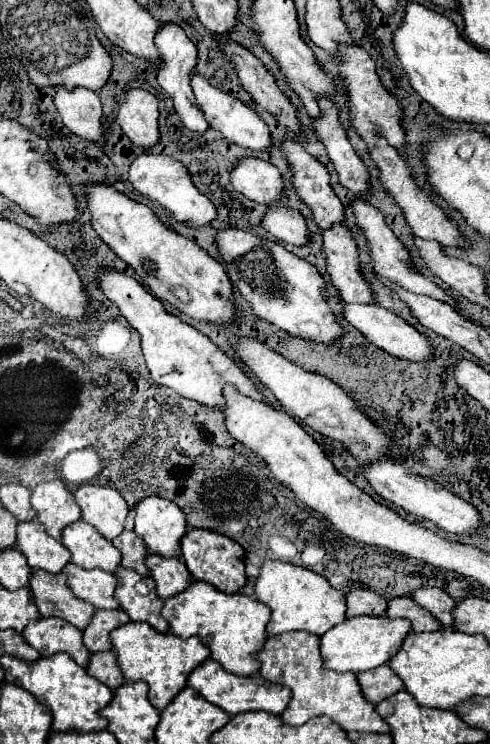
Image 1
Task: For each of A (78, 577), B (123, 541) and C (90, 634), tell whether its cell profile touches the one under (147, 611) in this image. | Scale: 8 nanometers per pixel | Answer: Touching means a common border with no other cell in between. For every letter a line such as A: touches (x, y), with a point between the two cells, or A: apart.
A: touches (114, 590)
B: touches (134, 570)
C: touches (125, 612)

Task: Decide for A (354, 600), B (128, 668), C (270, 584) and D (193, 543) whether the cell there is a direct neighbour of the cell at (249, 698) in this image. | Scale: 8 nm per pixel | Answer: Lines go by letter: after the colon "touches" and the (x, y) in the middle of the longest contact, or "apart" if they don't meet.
A: apart
B: touches (193, 669)
C: apart
D: apart

